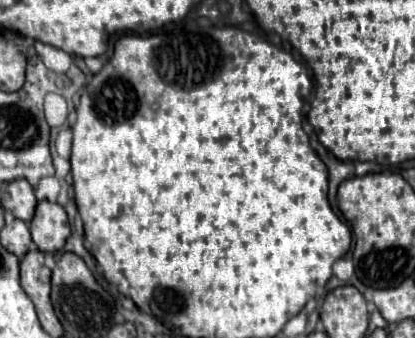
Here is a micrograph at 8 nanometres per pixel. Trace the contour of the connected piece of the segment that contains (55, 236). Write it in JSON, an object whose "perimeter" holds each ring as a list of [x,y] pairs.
{"perimeter":[[[39,201],[35,209],[35,217],[29,223],[33,243],[39,251],[55,253],[63,249],[65,239],[69,237],[69,221],[67,213],[61,205],[51,201]]]}

